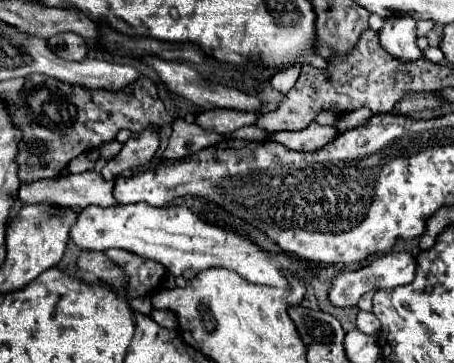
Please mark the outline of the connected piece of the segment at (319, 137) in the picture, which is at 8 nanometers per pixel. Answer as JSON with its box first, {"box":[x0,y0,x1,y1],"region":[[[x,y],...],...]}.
{"box":[270,123,338,151],"region":[[[310,123],[306,129],[302,131],[278,131],[278,133],[270,133],[270,141],[276,141],[292,151],[314,151],[320,149],[322,145],[334,141],[338,129],[336,127],[324,127],[318,123]]]}

